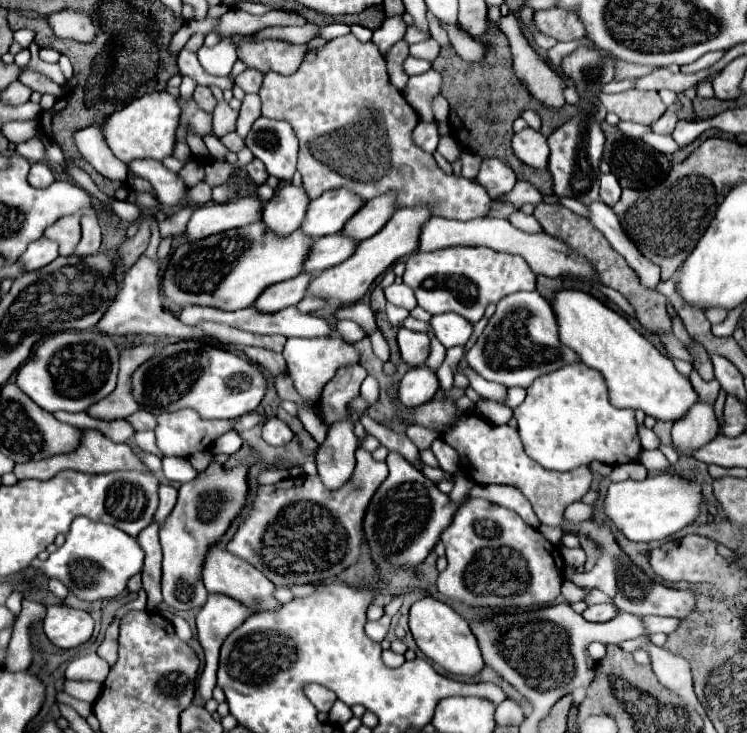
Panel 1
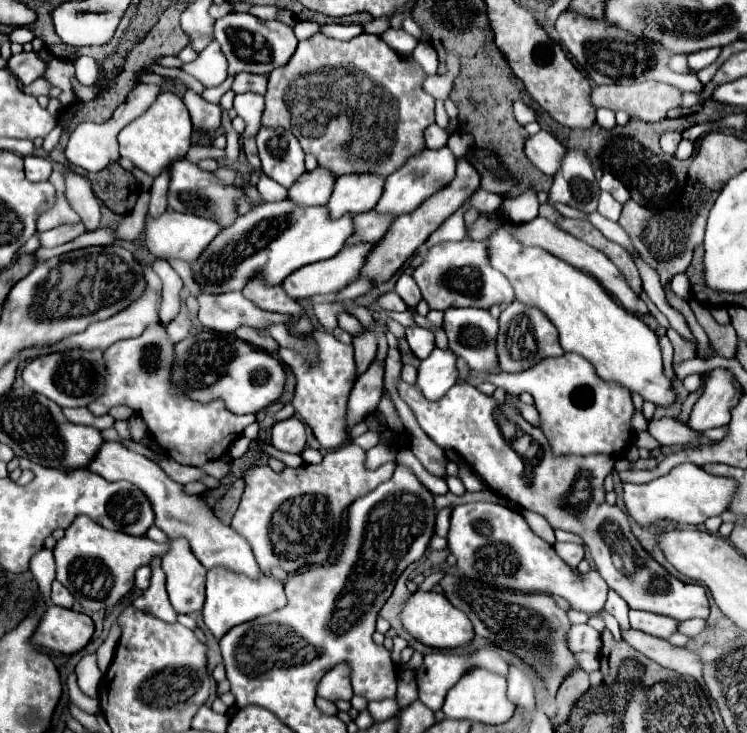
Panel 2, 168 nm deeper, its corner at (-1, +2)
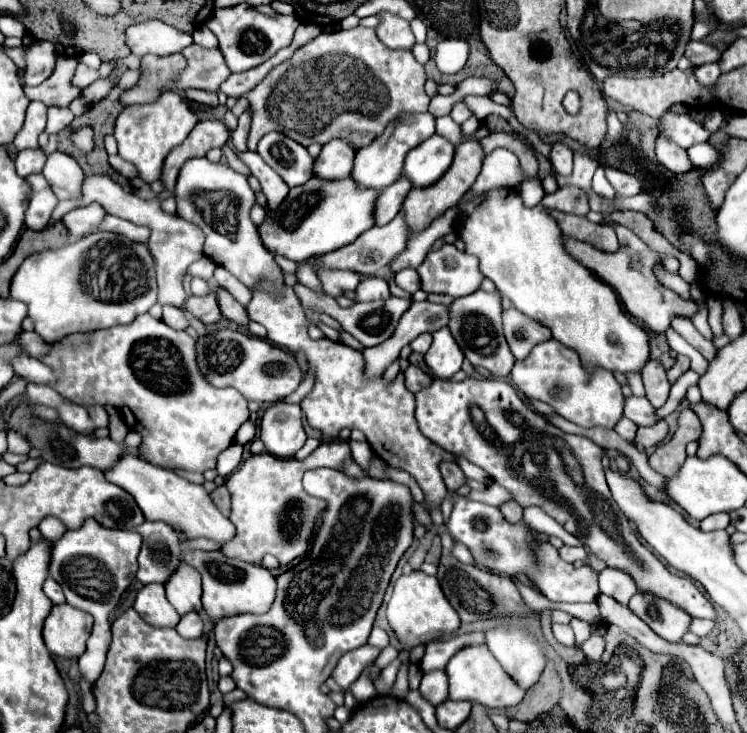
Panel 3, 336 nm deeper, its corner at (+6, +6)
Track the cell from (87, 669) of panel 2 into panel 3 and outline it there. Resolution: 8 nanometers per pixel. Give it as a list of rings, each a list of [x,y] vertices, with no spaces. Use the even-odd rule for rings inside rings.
[[[89,518],[79,530],[67,530],[59,542],[53,544],[49,574],[57,580],[71,606],[89,612],[95,618],[93,634],[87,640],[87,650],[79,658],[81,676],[87,682],[95,682],[103,670],[107,646],[111,640],[109,614],[119,604],[123,592],[129,588],[137,574],[137,554],[141,548],[141,536],[133,530],[109,530]]]

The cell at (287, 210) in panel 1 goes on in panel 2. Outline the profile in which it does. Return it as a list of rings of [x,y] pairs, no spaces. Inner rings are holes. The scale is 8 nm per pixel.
[[[316,168],[314,172],[304,172],[288,188],[288,200],[300,208],[324,206],[328,202],[328,196],[332,194],[332,184],[332,176],[328,176],[328,172],[324,172],[322,168]]]

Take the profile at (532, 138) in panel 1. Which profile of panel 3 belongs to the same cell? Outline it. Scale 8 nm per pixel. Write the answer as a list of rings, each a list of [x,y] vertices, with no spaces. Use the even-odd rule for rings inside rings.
[[[553,144],[551,148],[551,164],[553,168],[563,174],[569,176],[573,170],[573,150],[565,144]]]

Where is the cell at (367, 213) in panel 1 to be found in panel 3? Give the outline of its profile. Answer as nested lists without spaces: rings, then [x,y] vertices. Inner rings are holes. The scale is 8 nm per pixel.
[[[433,134],[407,154],[403,176],[409,178],[413,186],[429,186],[447,172],[453,156],[455,146],[447,138]]]

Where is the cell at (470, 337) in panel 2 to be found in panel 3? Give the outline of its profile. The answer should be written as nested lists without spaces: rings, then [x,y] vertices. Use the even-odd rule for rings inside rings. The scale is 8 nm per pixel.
[[[477,290],[469,296],[461,296],[451,304],[451,320],[449,320],[449,328],[453,332],[453,338],[457,340],[459,348],[463,350],[465,358],[473,364],[473,366],[485,366],[493,376],[497,378],[505,378],[509,376],[515,358],[509,350],[509,344],[505,340],[503,334],[503,322],[501,322],[501,292],[485,292],[485,290]]]

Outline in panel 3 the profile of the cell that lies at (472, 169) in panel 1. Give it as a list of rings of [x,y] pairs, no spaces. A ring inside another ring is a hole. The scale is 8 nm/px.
[[[467,140],[457,146],[451,168],[435,184],[417,186],[407,194],[407,198],[403,202],[403,210],[405,210],[405,220],[407,220],[413,234],[427,228],[437,216],[443,216],[449,208],[453,208],[467,194],[467,190],[473,186],[473,182],[477,180],[477,176],[481,172],[483,160],[485,160],[485,154],[481,150],[481,144],[477,144],[475,140]]]

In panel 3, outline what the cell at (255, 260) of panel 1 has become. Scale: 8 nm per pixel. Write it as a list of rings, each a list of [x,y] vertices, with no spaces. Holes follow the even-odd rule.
[[[351,176],[341,180],[311,178],[307,184],[291,188],[277,212],[267,210],[263,226],[259,226],[265,248],[289,258],[289,256],[317,256],[327,254],[345,244],[351,244],[359,234],[375,224],[375,202],[379,190],[359,188]]]

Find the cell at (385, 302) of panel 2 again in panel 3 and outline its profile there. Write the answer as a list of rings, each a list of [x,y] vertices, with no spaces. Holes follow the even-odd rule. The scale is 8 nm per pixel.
[[[369,276],[369,278],[363,278],[363,280],[359,282],[359,286],[355,288],[355,298],[353,298],[353,302],[373,302],[373,300],[389,298],[389,296],[391,296],[391,294],[389,294],[387,280]]]

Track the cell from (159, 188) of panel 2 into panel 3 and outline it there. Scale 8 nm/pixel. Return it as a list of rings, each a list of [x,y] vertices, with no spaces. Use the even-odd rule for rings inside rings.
[[[205,120],[199,122],[191,134],[185,138],[185,142],[177,148],[173,148],[165,160],[163,166],[163,184],[165,190],[173,190],[177,182],[177,174],[185,160],[205,156],[211,148],[221,148],[229,140],[229,130],[221,120]]]

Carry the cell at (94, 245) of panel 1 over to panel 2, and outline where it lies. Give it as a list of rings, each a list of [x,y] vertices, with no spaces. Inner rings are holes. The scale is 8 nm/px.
[[[74,172],[66,174],[66,194],[70,196],[72,208],[80,214],[82,224],[88,232],[100,228],[100,202],[92,192],[90,182]]]

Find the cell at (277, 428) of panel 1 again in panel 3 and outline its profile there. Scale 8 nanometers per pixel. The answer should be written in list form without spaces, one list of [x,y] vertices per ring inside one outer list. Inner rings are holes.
[[[287,402],[269,406],[261,418],[261,440],[269,454],[293,458],[307,440],[301,406]]]

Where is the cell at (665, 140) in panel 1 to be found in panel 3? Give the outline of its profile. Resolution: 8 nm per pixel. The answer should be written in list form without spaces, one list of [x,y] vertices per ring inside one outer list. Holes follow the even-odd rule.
[[[707,142],[705,144],[695,144],[693,148],[687,150],[687,154],[697,168],[713,168],[721,160],[721,152]]]

